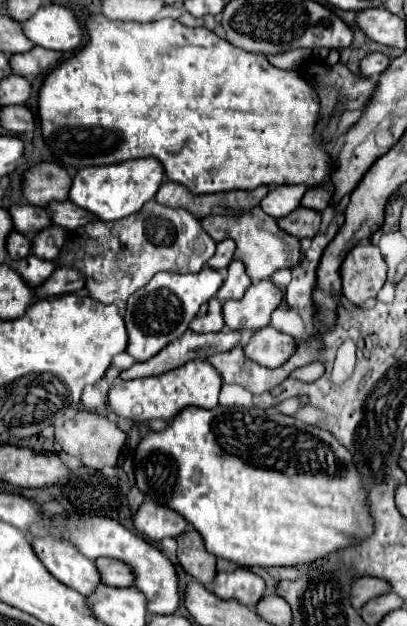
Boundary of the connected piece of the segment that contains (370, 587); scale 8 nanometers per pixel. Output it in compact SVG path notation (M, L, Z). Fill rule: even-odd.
M361 576L355 578L351 582L351 606L355 606L355 610L359 610L365 602L369 602L371 598L389 592L389 584L385 580L379 578L371 578L371 576Z

